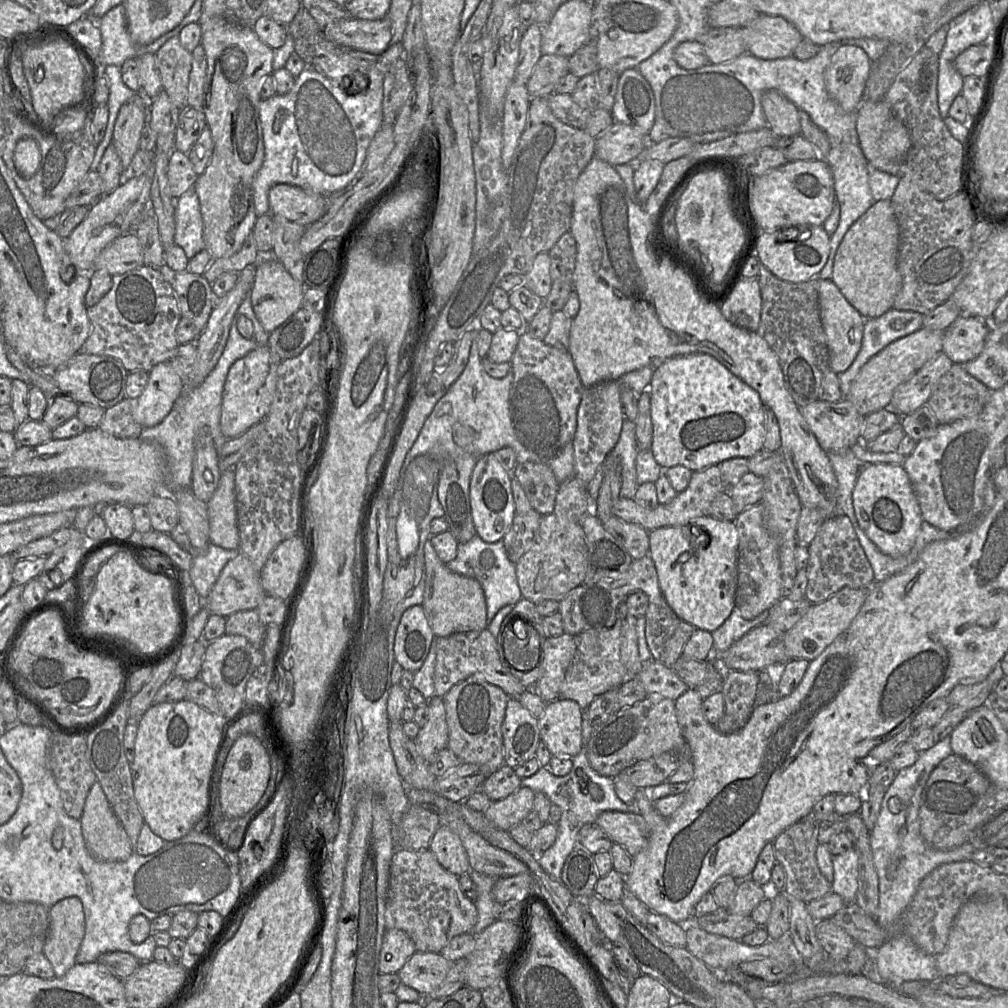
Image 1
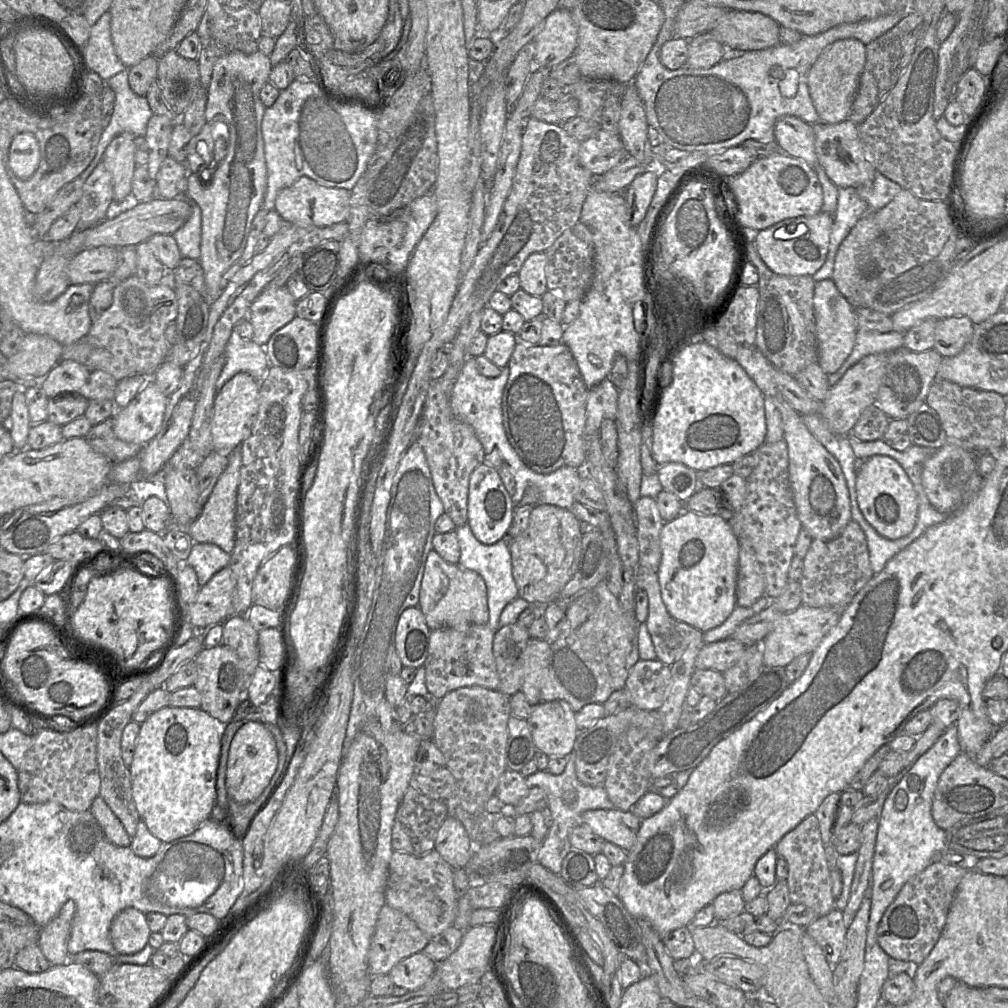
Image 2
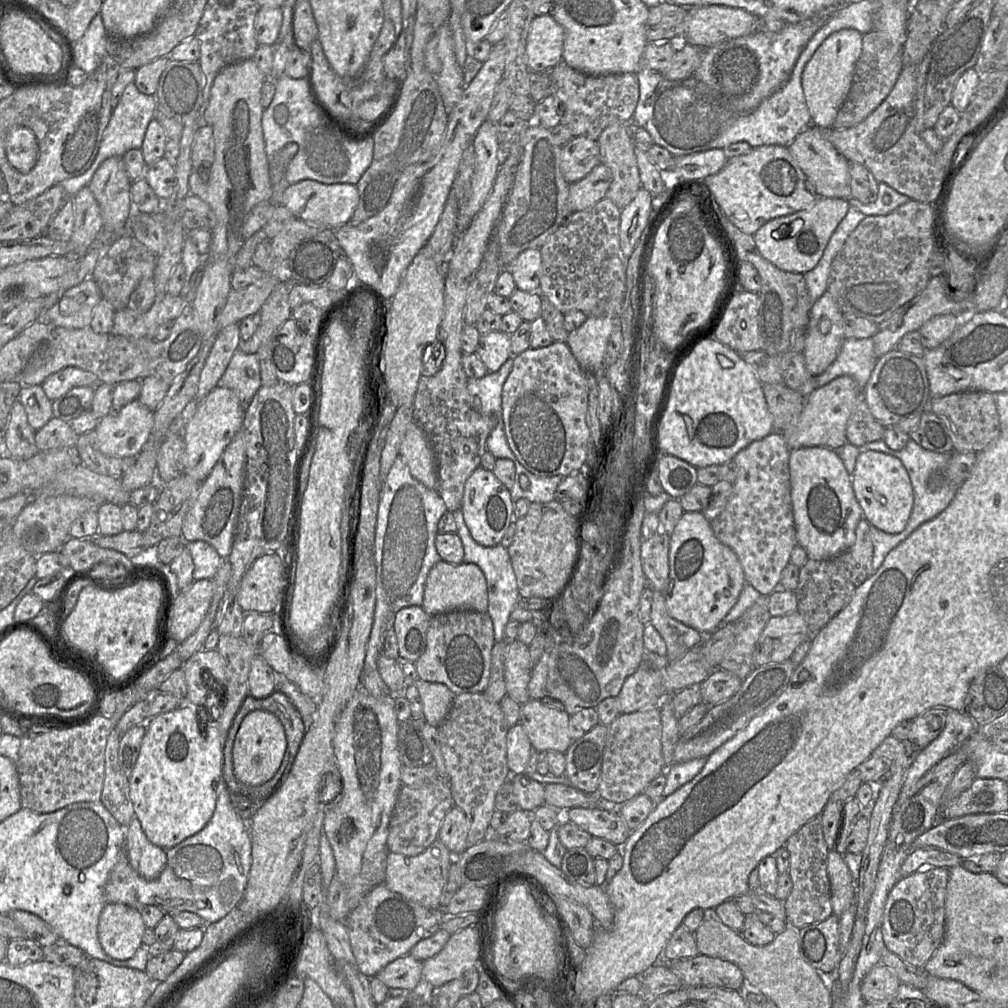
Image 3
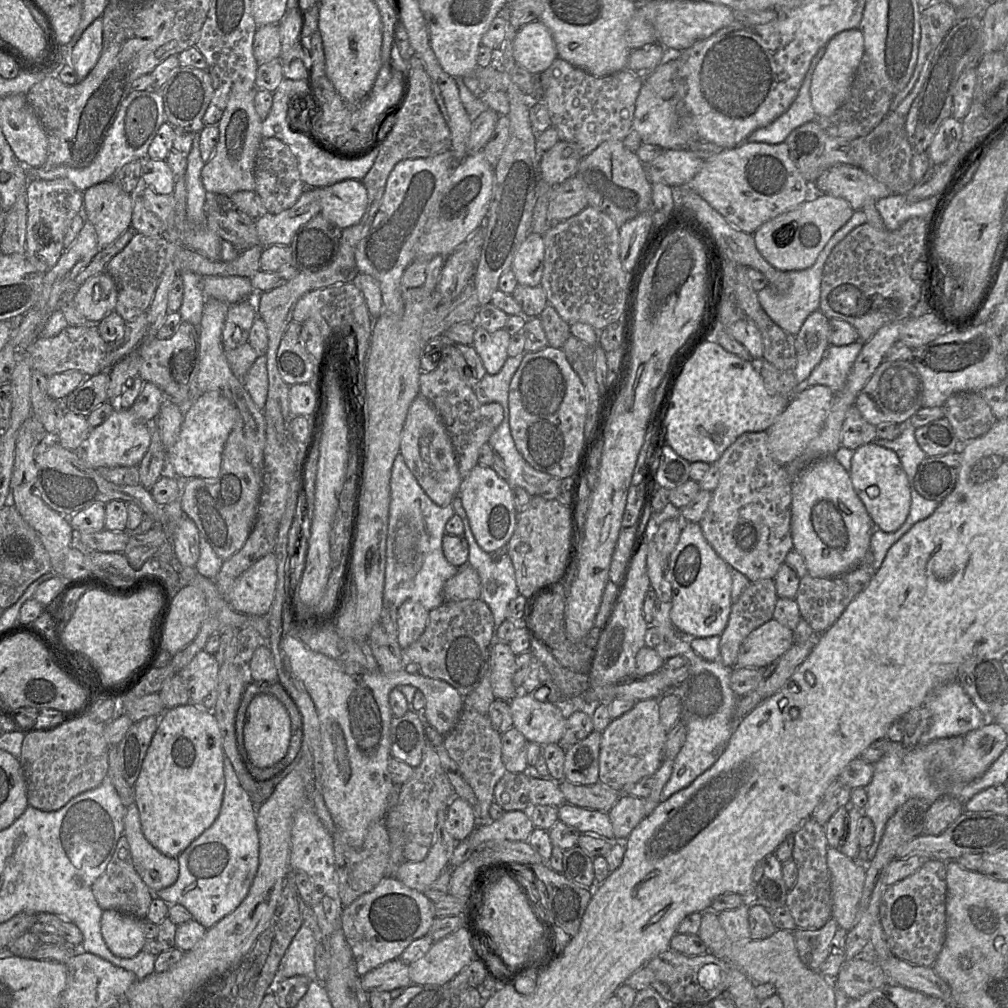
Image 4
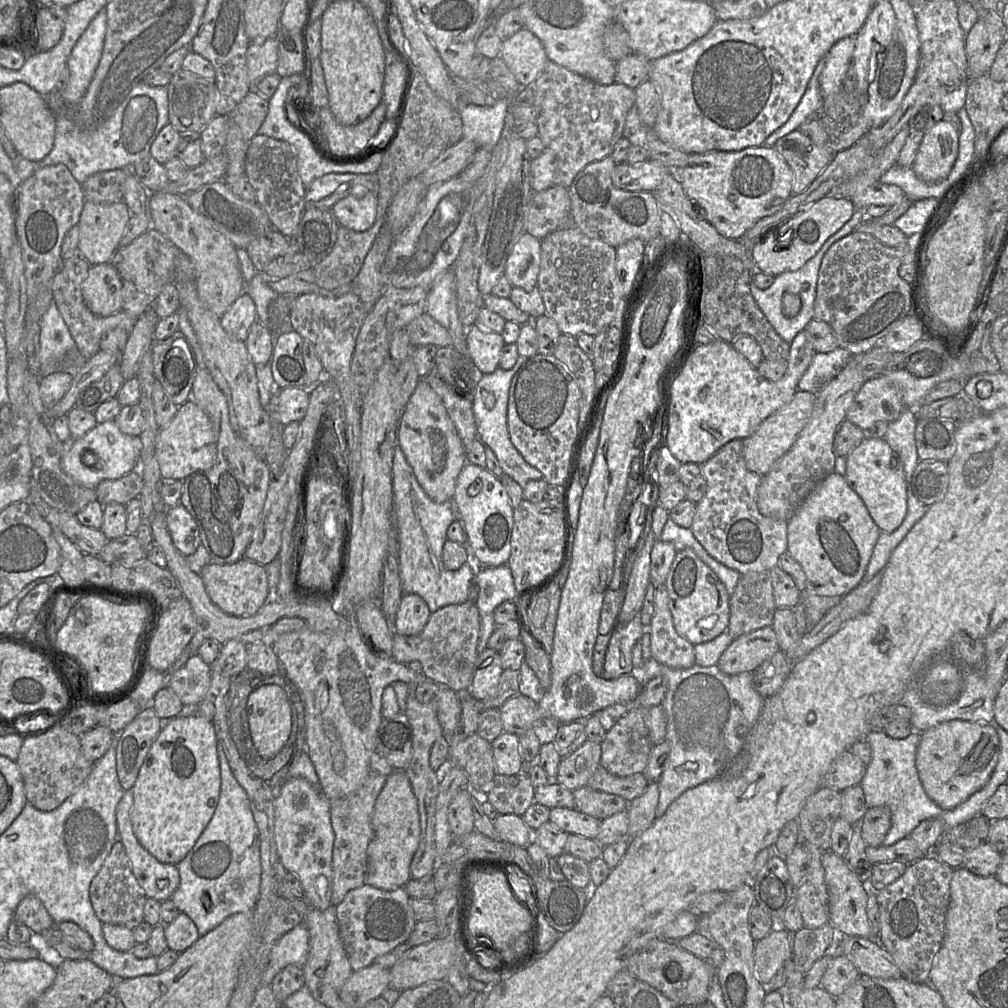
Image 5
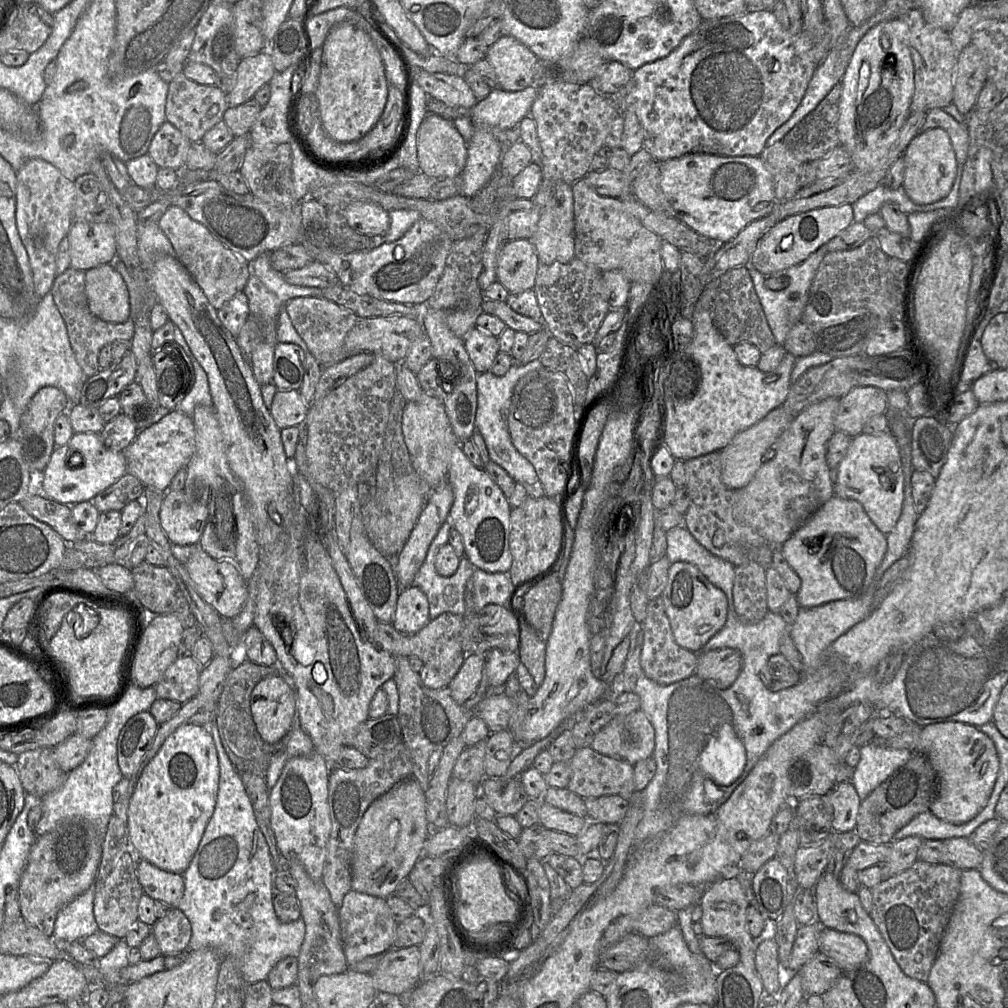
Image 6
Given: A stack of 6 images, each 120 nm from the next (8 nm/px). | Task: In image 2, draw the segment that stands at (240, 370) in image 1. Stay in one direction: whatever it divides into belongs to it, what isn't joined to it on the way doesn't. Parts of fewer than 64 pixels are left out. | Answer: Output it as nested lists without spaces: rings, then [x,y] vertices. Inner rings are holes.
[[[247,373],[232,377],[216,393],[211,420],[211,436],[214,452],[229,453],[240,447],[247,439],[255,422],[259,408],[260,382]]]

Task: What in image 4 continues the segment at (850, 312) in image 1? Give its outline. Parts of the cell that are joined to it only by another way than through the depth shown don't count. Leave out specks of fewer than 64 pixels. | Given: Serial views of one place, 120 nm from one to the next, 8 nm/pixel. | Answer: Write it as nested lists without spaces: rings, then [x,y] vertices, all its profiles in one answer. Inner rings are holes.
[[[817,309],[806,318],[795,335],[797,363],[793,373],[798,383],[809,377],[830,346],[828,322],[829,319]]]

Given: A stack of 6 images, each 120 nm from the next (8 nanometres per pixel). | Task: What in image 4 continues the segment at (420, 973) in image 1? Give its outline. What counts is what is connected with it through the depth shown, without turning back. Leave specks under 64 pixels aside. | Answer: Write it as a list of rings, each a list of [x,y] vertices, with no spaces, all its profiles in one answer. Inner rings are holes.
[[[400,959],[385,962],[361,976],[361,985],[368,991],[392,991],[411,984],[409,964]]]

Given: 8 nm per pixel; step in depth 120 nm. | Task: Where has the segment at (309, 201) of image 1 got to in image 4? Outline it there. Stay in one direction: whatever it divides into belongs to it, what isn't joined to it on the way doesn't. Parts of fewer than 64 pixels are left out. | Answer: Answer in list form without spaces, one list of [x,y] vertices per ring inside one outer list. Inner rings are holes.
[[[343,180],[318,189],[320,215],[341,229],[358,224],[368,204],[367,190],[362,181]]]

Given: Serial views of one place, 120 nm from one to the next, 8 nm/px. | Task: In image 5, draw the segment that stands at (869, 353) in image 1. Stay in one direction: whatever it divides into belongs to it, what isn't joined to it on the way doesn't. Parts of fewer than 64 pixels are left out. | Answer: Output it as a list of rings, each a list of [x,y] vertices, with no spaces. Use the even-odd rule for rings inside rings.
[[[840,347],[826,353],[815,353],[798,383],[798,390],[818,393],[840,373],[852,356],[851,352]]]

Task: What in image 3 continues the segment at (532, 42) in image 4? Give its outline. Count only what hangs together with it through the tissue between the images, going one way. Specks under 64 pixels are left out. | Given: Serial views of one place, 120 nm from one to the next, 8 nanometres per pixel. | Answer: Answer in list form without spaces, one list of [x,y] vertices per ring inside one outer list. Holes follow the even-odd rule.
[[[550,13],[536,16],[526,42],[530,71],[551,70],[563,61],[564,40],[564,27]]]

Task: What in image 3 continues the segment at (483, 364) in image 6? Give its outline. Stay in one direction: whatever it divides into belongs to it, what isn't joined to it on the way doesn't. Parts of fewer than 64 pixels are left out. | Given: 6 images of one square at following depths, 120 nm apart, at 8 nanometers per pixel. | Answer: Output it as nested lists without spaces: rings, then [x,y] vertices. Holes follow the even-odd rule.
[[[499,330],[482,334],[475,352],[486,365],[489,373],[496,372],[512,355],[511,335]]]

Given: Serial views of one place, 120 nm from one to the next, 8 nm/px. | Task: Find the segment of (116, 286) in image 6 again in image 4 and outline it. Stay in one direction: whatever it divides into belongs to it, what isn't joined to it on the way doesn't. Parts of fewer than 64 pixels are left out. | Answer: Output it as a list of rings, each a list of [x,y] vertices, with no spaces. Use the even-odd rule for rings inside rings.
[[[102,272],[87,279],[74,295],[77,311],[89,322],[98,324],[116,308],[117,287],[113,278]]]

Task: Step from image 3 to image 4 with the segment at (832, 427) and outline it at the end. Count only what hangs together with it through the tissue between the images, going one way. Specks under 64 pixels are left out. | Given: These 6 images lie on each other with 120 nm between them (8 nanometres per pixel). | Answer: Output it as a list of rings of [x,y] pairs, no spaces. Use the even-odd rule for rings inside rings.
[[[825,385],[801,387],[792,395],[784,411],[767,428],[767,446],[772,458],[780,465],[795,459],[820,433],[830,408],[833,392]]]

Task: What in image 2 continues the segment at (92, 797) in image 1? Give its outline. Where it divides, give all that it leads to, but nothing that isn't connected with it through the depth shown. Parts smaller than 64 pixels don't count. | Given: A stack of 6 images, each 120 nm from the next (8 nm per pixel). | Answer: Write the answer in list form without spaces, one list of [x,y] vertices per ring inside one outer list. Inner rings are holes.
[[[101,796],[94,799],[89,811],[112,844],[118,847],[130,847],[132,839]]]

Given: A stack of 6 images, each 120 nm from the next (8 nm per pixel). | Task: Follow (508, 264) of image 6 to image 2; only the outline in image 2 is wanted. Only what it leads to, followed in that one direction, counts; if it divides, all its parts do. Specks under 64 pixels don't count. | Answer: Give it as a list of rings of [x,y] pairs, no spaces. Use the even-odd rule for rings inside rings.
[[[535,252],[528,256],[518,272],[520,288],[530,295],[541,297],[546,291],[547,280],[545,252]]]

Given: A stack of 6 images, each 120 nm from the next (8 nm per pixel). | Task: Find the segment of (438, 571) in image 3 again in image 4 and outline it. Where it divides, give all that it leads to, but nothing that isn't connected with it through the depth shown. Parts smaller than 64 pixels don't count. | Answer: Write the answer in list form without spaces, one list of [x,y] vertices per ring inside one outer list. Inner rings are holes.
[[[467,563],[446,581],[443,596],[445,601],[480,599],[481,590],[481,581],[477,571]]]

